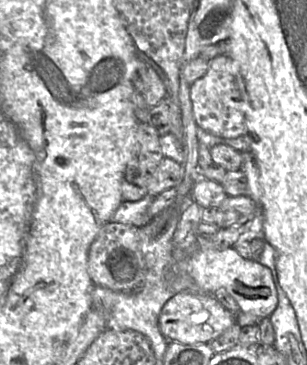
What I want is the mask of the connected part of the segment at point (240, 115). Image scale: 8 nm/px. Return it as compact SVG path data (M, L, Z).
M221 54L208 61L206 73L190 85L190 100L199 128L224 139L234 139L248 133L241 92L228 55Z

